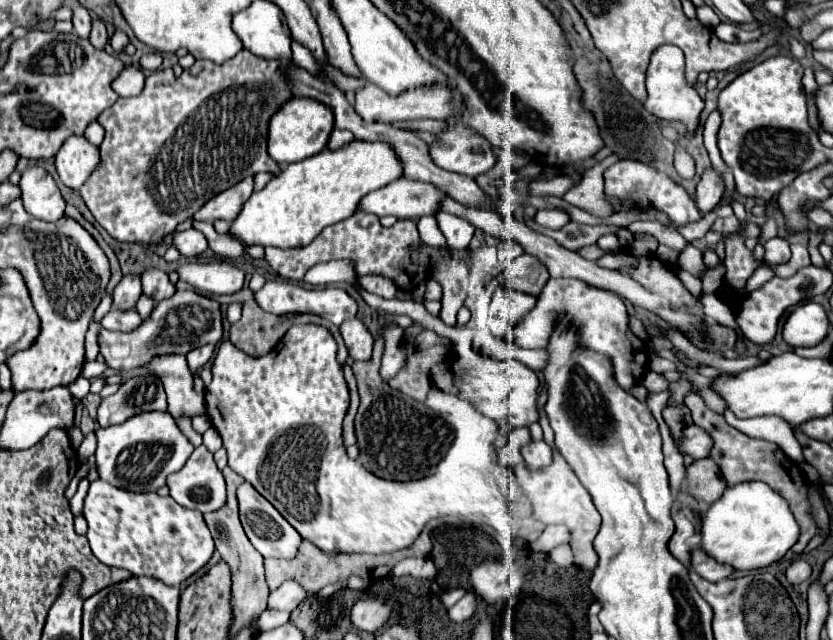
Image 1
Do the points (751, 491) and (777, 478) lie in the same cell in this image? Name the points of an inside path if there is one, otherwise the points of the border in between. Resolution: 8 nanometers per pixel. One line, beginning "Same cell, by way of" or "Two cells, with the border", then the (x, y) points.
Two cells, with the border (727, 487), (734, 487), (736, 484), (749, 481), (760, 481), (768, 484), (772, 490), (778, 492), (789, 504), (790, 510), (800, 528)

